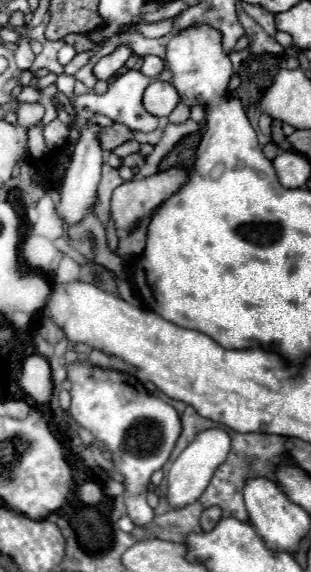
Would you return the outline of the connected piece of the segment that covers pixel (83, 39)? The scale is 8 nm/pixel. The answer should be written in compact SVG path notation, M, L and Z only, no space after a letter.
M66 35L66 37L64 37L64 41L66 41L66 43L70 43L70 45L74 45L74 49L76 49L78 53L94 47L94 43L90 41L90 37L86 37L86 35Z

